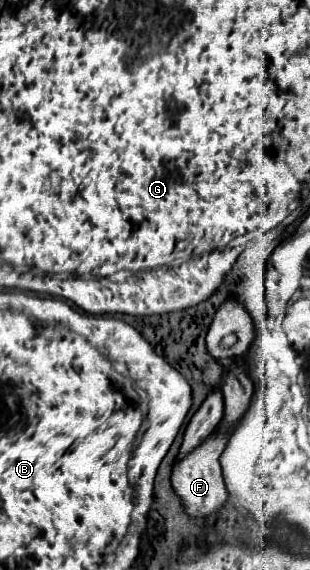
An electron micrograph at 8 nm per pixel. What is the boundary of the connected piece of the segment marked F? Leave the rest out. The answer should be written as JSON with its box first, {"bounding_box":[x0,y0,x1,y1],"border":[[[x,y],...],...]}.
{"bounding_box":[171,434,229,520],"border":[[[211,434],[197,450],[187,454],[187,458],[183,458],[181,462],[177,462],[173,466],[171,486],[173,486],[175,494],[179,496],[183,510],[195,520],[207,518],[207,516],[219,512],[223,508],[223,504],[227,502],[227,490],[225,490],[225,482],[221,478],[221,466],[219,466],[219,456],[225,450],[227,440],[229,440],[229,434],[223,434],[223,436]]]}

